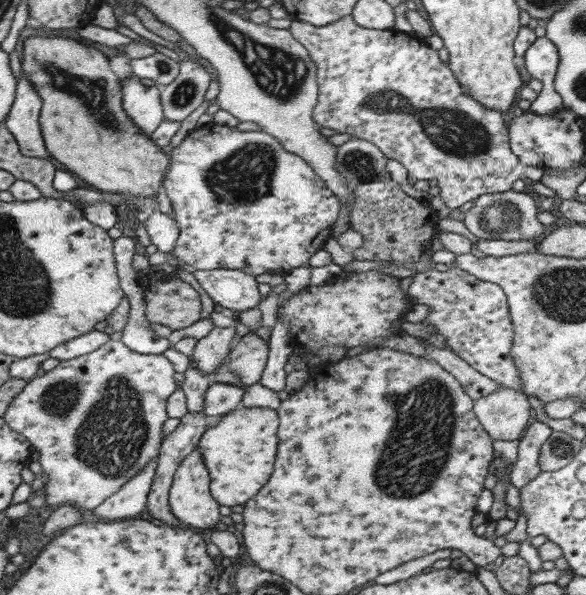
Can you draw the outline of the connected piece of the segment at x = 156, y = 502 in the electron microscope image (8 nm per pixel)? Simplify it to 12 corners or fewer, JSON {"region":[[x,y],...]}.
{"region":[[188,412],[166,437],[147,510],[171,527],[180,520],[169,494],[182,461],[199,444],[212,418]]}

